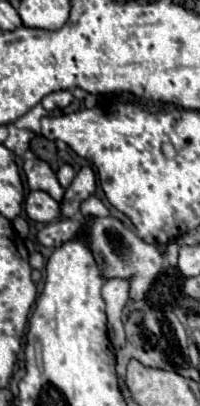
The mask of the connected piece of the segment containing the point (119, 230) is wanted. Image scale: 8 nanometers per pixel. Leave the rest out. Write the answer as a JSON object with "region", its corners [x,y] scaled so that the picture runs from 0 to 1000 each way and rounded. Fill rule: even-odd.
{"region":[[[565,532],[475,537],[445,552],[435,591],[445,591],[445,606],[475,626],[475,640],[495,645],[495,660],[515,665],[515,680],[525,685],[665,685],[655,690],[655,714],[645,714],[655,734],[675,744],[715,739],[715,729],[745,714],[765,685],[815,660],[815,631],[795,626],[795,611],[785,606],[735,606],[665,567],[645,567],[615,547],[595,547]]]}

